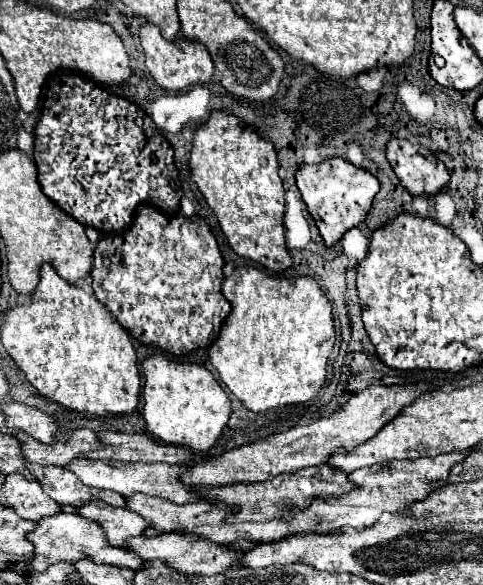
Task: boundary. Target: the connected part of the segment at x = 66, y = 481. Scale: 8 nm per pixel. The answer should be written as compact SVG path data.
M27 462L27 468L31 470L31 474L37 478L37 482L53 494L55 490L55 500L59 504L73 504L77 508L81 508L87 502L93 500L103 500L111 506L127 506L127 498L119 496L117 492L107 492L107 490L95 490L85 486L71 470L67 468L59 468L59 466L35 466L31 462Z

